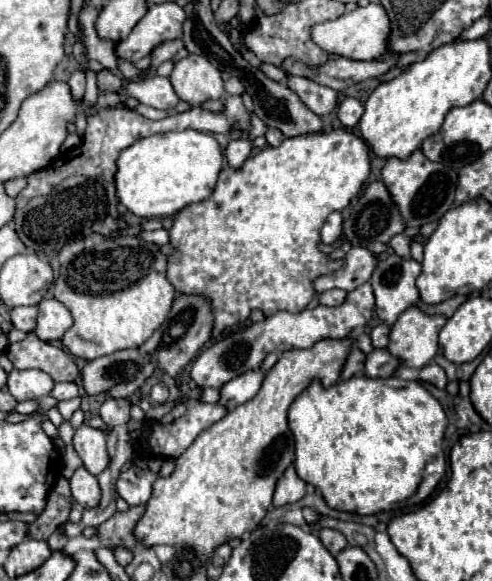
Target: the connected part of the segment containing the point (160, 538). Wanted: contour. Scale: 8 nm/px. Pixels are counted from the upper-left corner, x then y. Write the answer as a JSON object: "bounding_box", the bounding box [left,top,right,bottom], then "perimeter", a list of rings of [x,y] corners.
{"bounding_box":[136,336,354,562],"perimeter":[[[354,336],[346,338],[324,338],[318,340],[312,348],[286,350],[274,364],[274,368],[264,376],[258,394],[242,406],[230,410],[222,420],[212,424],[202,432],[194,444],[176,460],[176,468],[168,478],[156,478],[152,484],[152,496],[146,504],[146,512],[136,524],[136,538],[142,546],[170,544],[170,546],[190,546],[196,554],[196,562],[206,562],[214,548],[224,544],[230,538],[240,538],[244,532],[252,532],[260,520],[266,516],[276,480],[294,460],[294,438],[288,428],[288,408],[296,396],[314,380],[320,378],[324,386],[338,382],[344,362],[354,348]]]}

